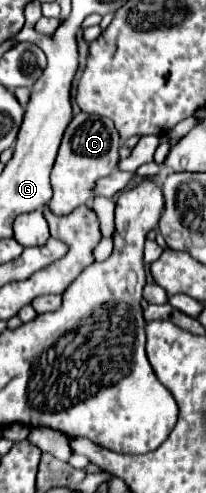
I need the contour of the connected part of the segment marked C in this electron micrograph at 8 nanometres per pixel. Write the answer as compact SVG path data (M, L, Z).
M85 112L75 114L63 134L55 166L51 170L53 198L49 202L49 208L55 214L69 214L77 206L87 204L91 198L95 198L91 188L97 178L109 176L117 168L119 146L121 146L119 134L109 118L93 116L93 114L85 114Z

